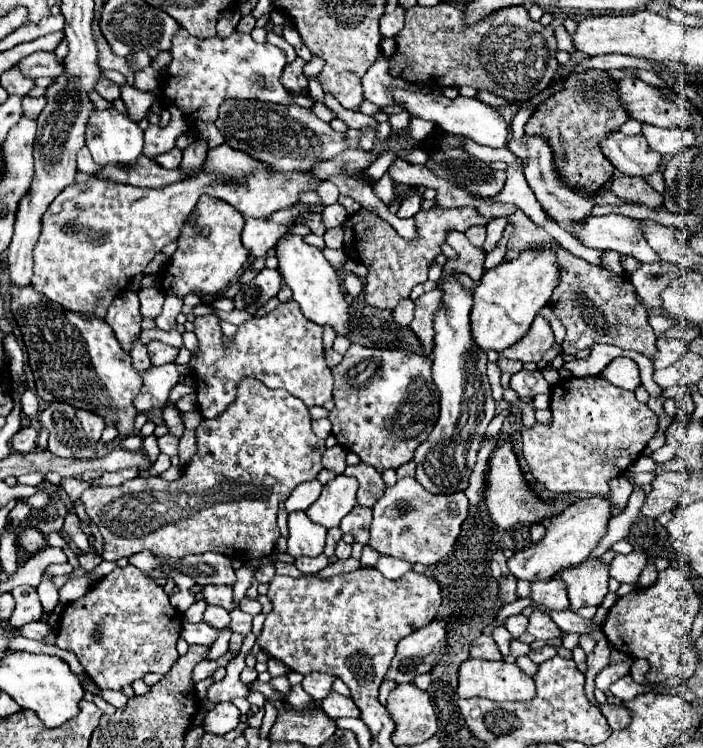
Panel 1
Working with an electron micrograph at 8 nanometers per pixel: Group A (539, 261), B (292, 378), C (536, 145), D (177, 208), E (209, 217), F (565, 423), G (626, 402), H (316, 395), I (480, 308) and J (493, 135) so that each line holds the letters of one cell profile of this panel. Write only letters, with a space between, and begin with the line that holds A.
A I
B H
C
D
E
F G
J

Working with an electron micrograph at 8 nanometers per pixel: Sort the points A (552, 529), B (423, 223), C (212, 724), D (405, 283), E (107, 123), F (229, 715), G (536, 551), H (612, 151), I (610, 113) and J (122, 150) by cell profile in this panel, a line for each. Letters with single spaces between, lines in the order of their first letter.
A G
B D
C F
E J
H
I

